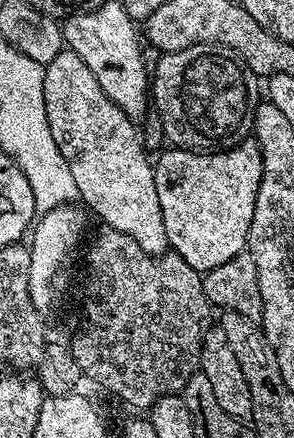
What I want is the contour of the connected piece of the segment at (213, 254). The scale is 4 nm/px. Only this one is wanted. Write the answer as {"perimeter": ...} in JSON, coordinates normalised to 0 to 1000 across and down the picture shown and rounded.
{"perimeter":[[[840,315],[789,338],[728,345],[578,333],[534,349],[520,379],[565,555],[639,607],[697,626],[840,573],[891,404],[874,320]]]}

